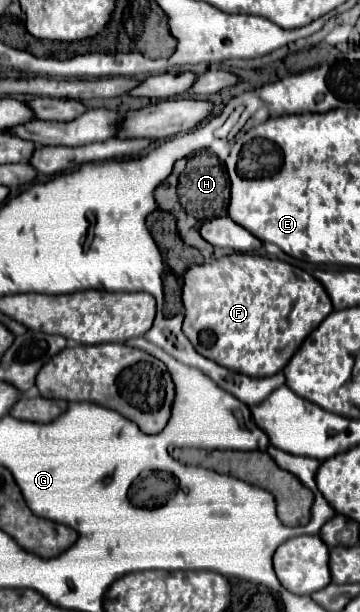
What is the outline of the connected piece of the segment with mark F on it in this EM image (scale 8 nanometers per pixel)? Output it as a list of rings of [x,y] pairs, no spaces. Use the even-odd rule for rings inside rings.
[[[231,254],[213,264],[191,266],[183,280],[185,322],[183,332],[193,348],[209,360],[247,376],[273,376],[285,368],[305,336],[333,312],[329,294],[323,284],[305,270],[281,260],[269,260],[255,254]]]

